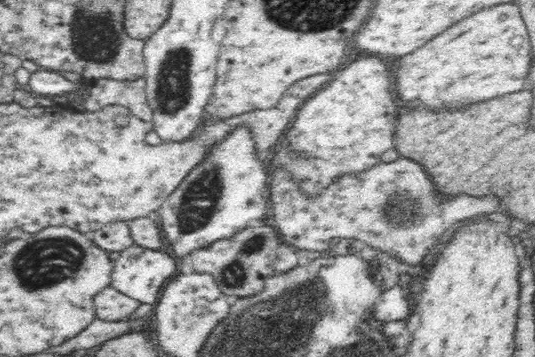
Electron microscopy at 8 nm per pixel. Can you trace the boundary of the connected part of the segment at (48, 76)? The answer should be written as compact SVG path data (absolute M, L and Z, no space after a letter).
M41 69L31 73L28 84L33 92L52 98L53 96L63 95L71 91L82 94L89 82L89 80L88 83L80 81L71 82L59 75L57 71Z

